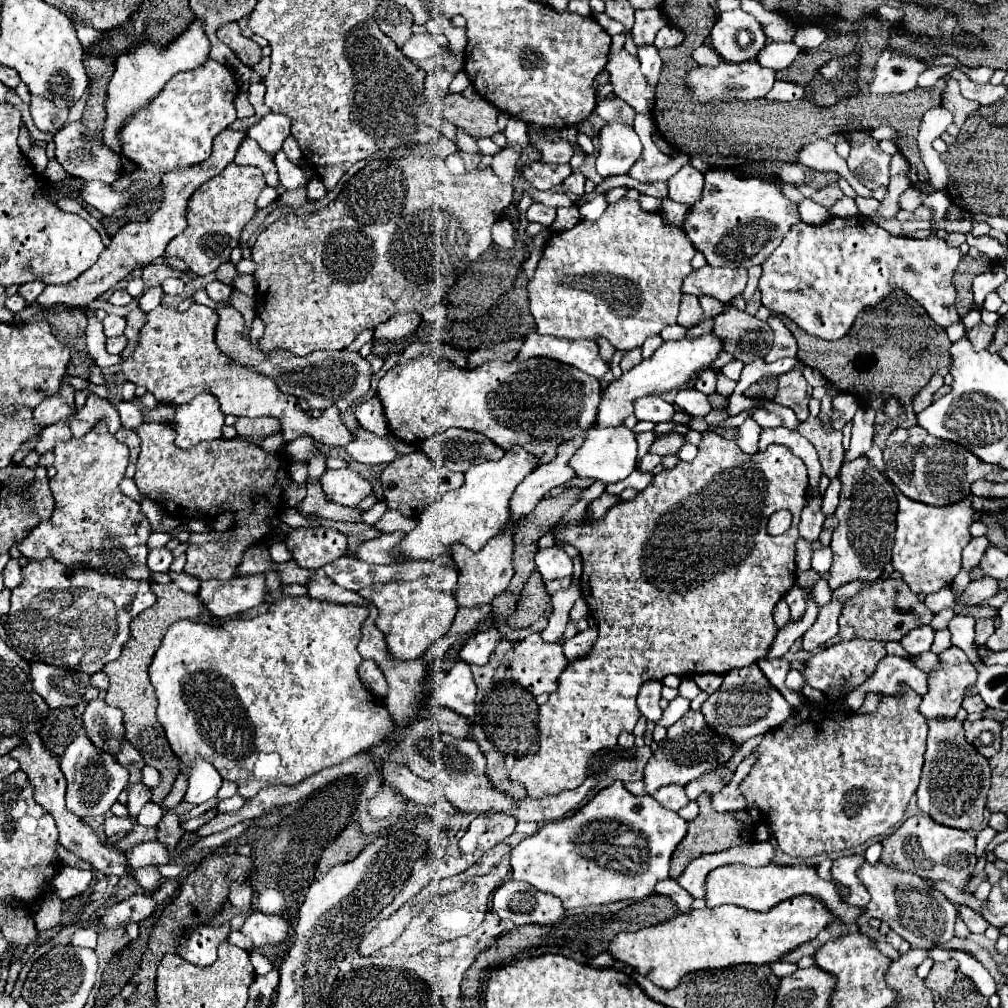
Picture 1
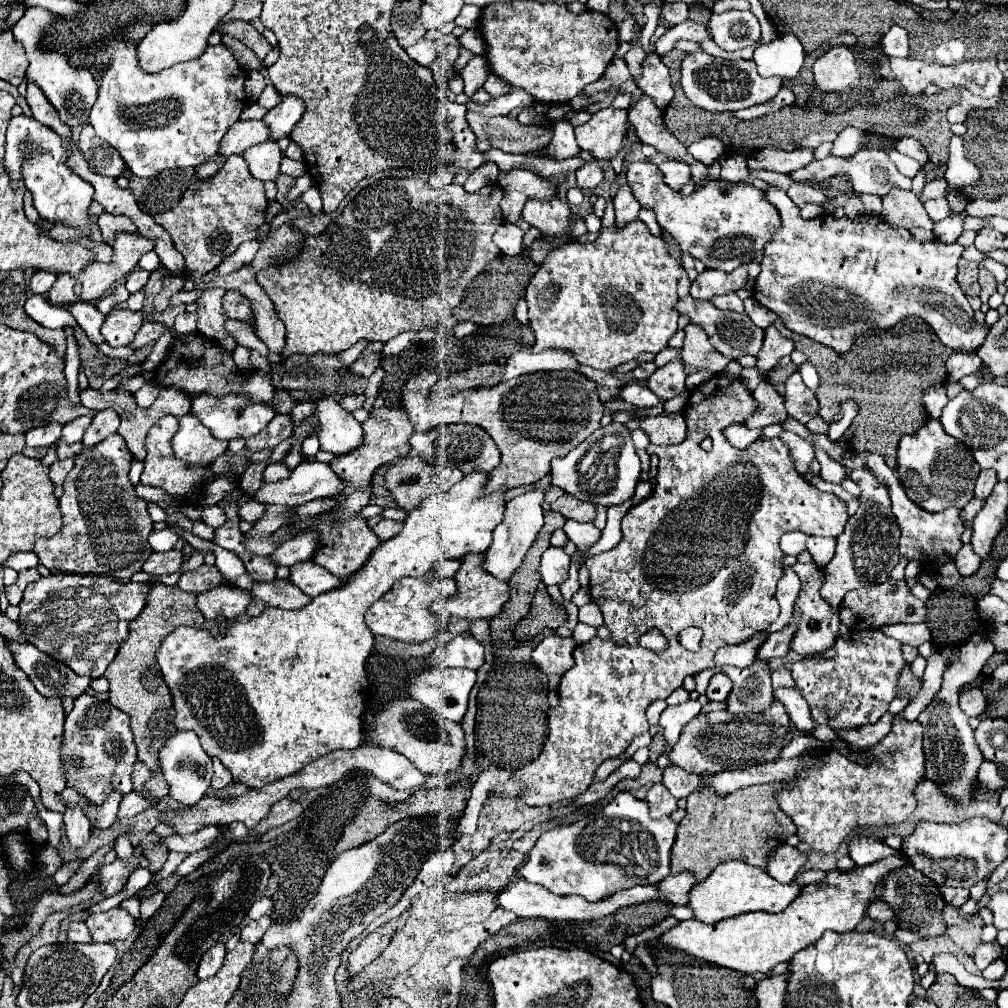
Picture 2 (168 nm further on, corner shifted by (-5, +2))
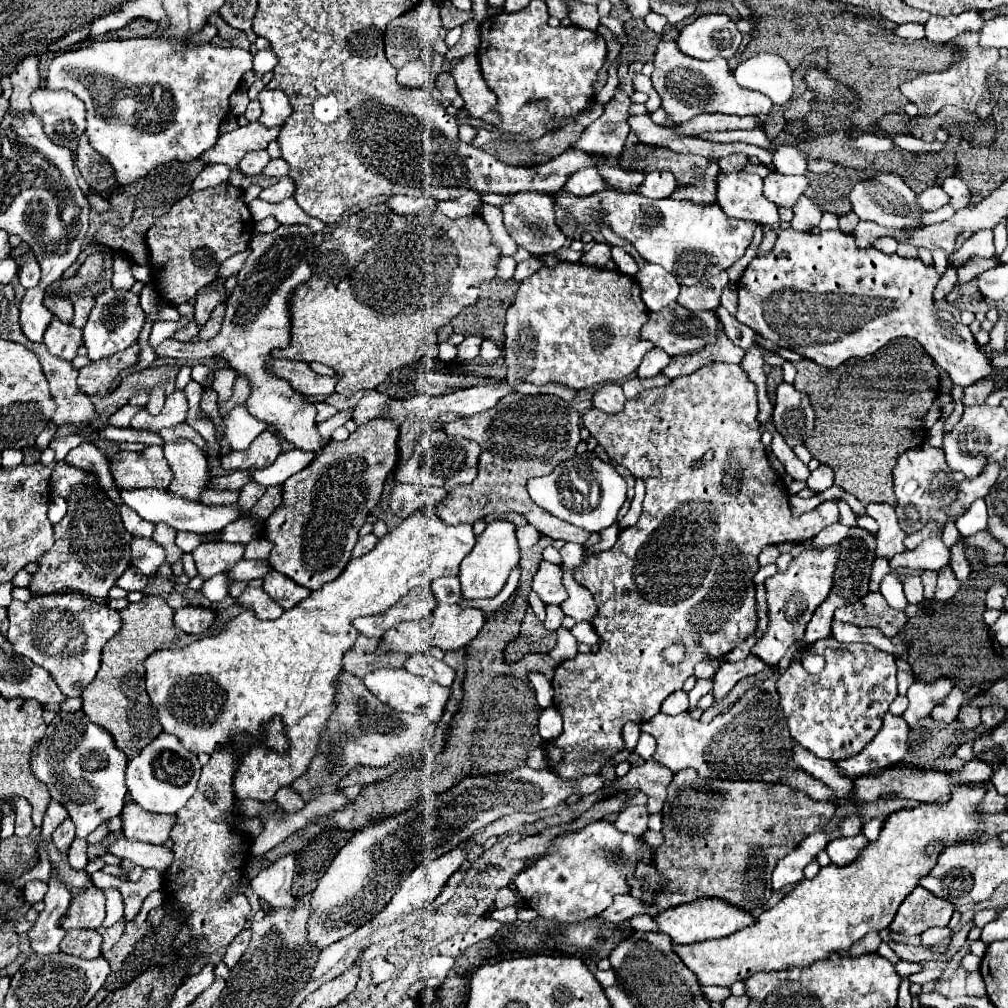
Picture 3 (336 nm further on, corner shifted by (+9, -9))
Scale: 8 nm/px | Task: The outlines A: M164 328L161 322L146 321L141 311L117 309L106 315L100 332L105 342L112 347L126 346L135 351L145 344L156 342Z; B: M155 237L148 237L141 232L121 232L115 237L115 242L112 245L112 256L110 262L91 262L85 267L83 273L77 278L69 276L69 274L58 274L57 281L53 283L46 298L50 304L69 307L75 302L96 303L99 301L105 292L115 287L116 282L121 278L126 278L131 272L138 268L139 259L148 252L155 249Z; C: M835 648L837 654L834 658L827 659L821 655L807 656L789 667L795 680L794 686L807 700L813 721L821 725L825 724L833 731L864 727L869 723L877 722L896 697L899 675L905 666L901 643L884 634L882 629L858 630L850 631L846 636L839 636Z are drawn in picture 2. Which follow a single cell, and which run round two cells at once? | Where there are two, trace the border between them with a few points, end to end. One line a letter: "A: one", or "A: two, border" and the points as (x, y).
A: two, border (145, 320), (136, 333), (128, 346)
B: one
C: one

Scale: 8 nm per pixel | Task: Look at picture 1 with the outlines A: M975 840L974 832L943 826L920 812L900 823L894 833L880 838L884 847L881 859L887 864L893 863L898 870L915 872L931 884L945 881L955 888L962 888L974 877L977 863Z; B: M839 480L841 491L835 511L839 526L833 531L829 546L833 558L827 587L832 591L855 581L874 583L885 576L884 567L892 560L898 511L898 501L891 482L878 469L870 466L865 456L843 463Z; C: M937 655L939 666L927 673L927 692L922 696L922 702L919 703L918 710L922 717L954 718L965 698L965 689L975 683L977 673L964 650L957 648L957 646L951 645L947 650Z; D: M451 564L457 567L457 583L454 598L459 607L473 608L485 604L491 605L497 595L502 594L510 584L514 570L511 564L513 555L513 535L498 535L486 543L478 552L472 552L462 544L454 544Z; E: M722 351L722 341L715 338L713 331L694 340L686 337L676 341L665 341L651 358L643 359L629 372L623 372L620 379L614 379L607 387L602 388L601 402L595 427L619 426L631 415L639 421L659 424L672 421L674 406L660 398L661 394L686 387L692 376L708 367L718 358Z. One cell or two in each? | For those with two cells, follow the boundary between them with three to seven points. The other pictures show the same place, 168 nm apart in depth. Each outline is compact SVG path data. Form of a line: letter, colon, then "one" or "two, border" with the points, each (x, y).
A: one
B: one
C: one
D: one
E: two, border (659, 395), (647, 394), (636, 397), (632, 401), (633, 414)

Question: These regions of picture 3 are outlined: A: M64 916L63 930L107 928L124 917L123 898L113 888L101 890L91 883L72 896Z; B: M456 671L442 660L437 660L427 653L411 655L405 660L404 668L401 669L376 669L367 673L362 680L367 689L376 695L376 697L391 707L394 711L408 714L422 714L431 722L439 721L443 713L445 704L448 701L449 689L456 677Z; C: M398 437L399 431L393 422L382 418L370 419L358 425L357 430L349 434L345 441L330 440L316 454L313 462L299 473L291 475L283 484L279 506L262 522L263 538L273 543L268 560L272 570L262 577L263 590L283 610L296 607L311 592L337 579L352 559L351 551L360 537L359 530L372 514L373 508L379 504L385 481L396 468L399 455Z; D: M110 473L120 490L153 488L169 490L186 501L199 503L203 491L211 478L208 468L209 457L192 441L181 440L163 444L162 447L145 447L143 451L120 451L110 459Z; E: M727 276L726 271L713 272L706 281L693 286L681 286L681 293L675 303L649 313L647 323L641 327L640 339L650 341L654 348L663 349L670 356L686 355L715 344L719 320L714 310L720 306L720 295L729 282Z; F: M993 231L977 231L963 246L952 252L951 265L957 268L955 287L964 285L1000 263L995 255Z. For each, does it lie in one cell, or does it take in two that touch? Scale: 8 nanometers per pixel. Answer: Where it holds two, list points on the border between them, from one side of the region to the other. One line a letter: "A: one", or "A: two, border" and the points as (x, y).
A: two, border (104, 890), (105, 915), (101, 923), (102, 925)
B: two, border (404, 669), (426, 679), (447, 687)
C: two, border (272, 570), (282, 572), (312, 591)
D: two, border (163, 446), (164, 458), (170, 466), (171, 472), (168, 489)
E: two, border (675, 302), (691, 311), (713, 311)
F: two, border (996, 256), (985, 258), (979, 255), (972, 255), (957, 268)

